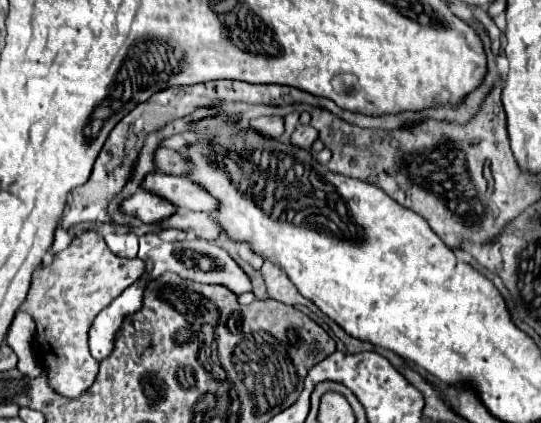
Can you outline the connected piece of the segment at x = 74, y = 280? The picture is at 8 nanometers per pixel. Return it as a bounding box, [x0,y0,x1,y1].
[21,231,145,397]

